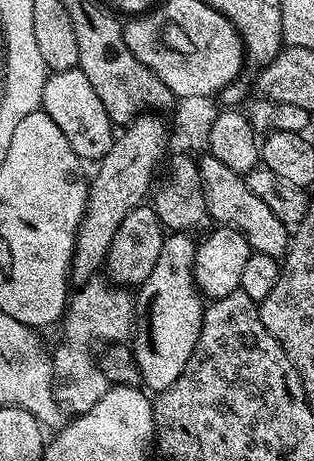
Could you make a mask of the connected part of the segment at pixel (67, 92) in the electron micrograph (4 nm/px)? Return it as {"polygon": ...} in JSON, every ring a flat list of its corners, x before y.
{"polygon":[[77,67,47,74,41,110,45,111,48,117,52,117,52,121,56,121,60,133,68,137,68,145,72,145,79,159,101,161,112,149,116,138,115,124,111,123,108,109,104,109,96,89,92,89,88,77,84,77,84,73]]}

